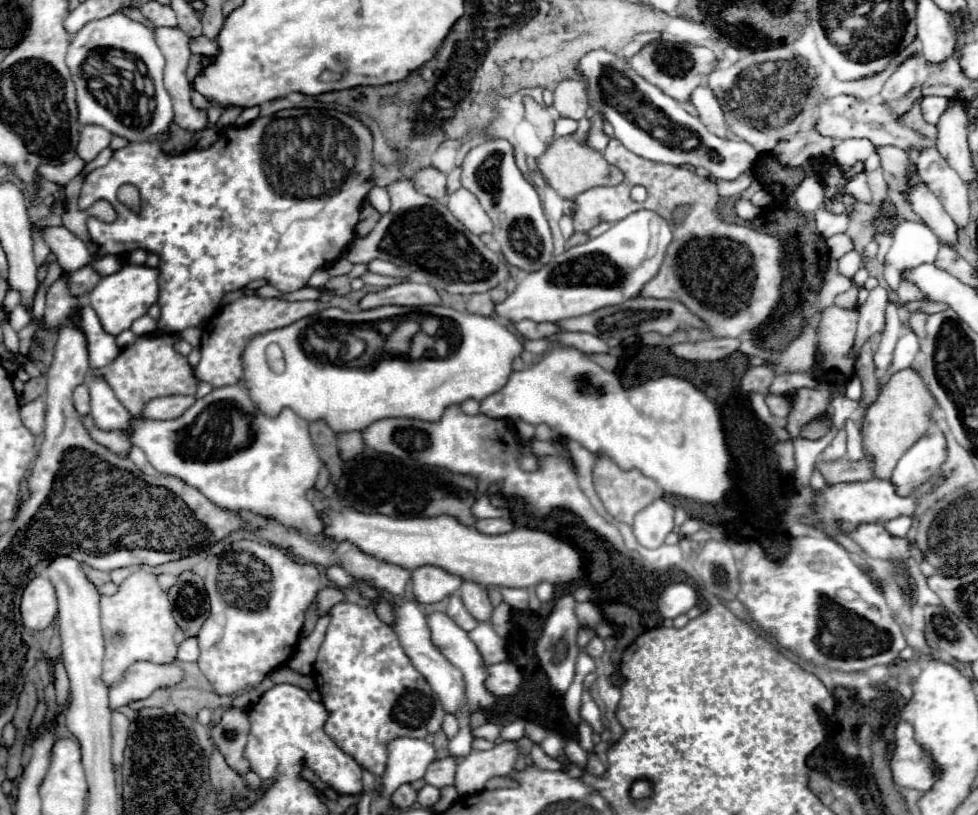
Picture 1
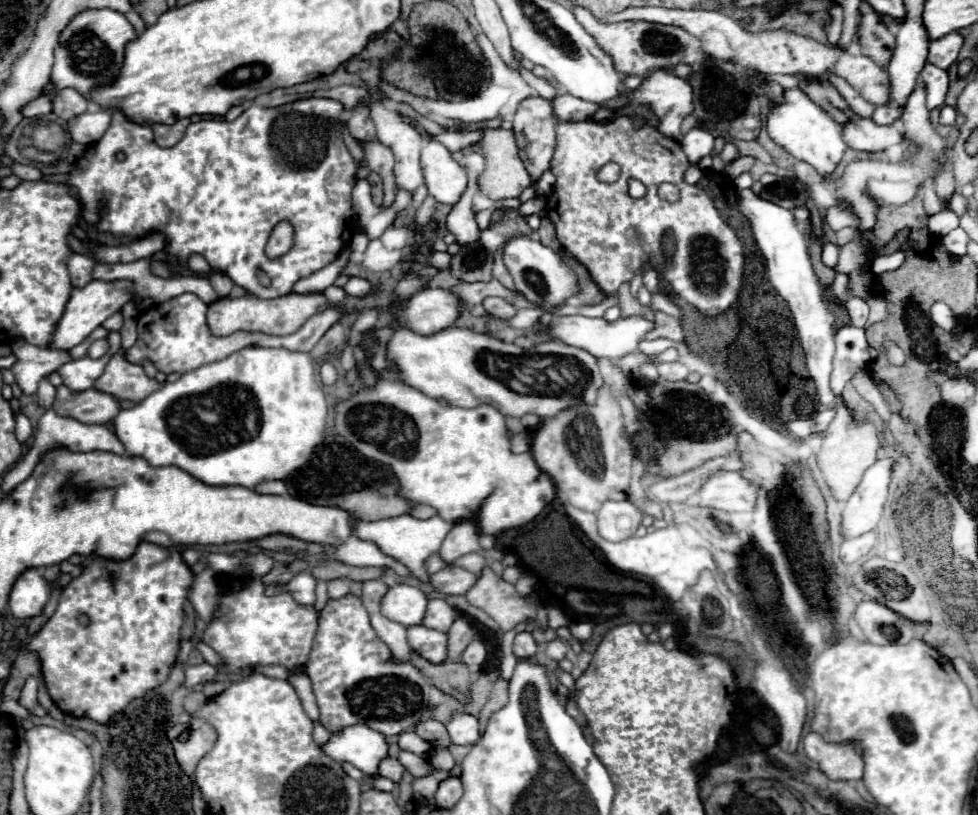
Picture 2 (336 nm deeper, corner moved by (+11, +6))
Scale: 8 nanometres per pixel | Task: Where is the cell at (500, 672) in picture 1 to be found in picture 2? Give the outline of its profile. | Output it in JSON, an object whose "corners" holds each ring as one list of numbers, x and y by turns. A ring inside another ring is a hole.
{"corners":[[472,641,466,647,466,651,462,653,462,663,466,663,466,665,482,665,486,661,486,655,488,655,488,651,486,651,484,643,482,641]]}

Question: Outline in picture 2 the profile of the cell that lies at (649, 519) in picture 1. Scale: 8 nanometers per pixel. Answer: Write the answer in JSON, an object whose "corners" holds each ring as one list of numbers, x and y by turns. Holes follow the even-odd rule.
{"corners":[[606,501,596,513,598,531,608,541,624,541,634,537,642,523,644,511,632,501]]}

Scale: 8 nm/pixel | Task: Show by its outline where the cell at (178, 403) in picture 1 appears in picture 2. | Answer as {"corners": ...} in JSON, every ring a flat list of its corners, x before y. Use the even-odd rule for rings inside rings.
{"corners":[[60,385,56,389,56,401,52,409,58,415,66,415,82,423,102,425,102,423,110,423,118,415,120,403,110,393,100,393,96,389,72,393,64,385]]}

